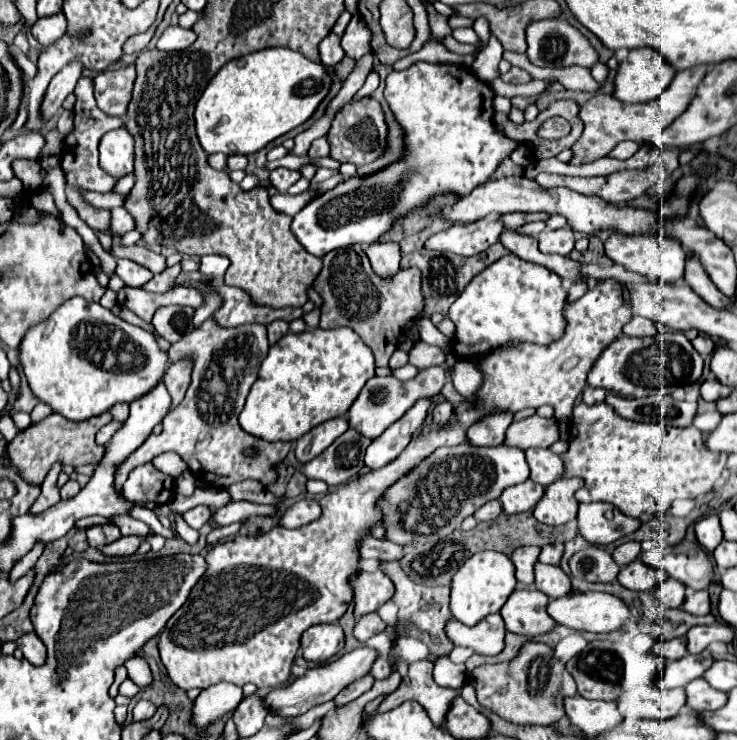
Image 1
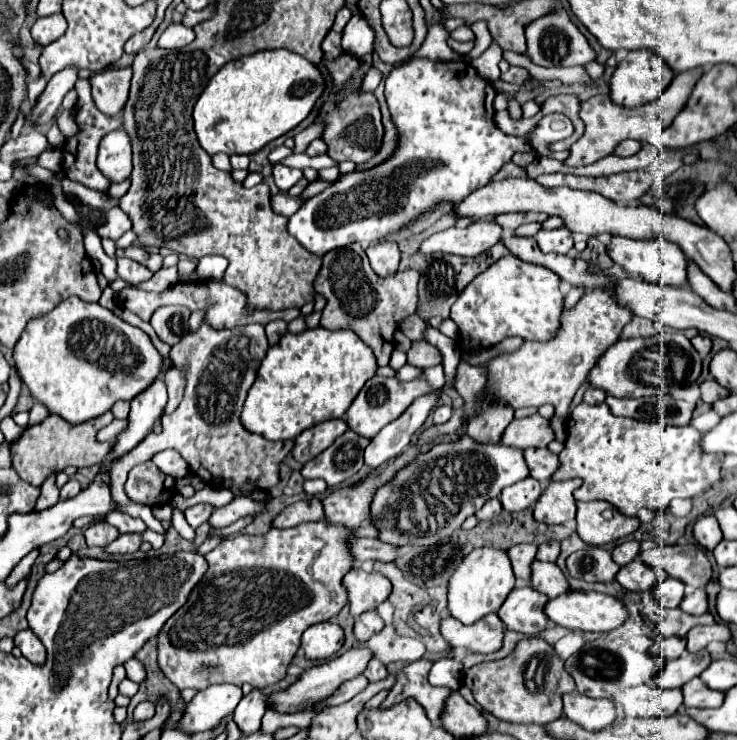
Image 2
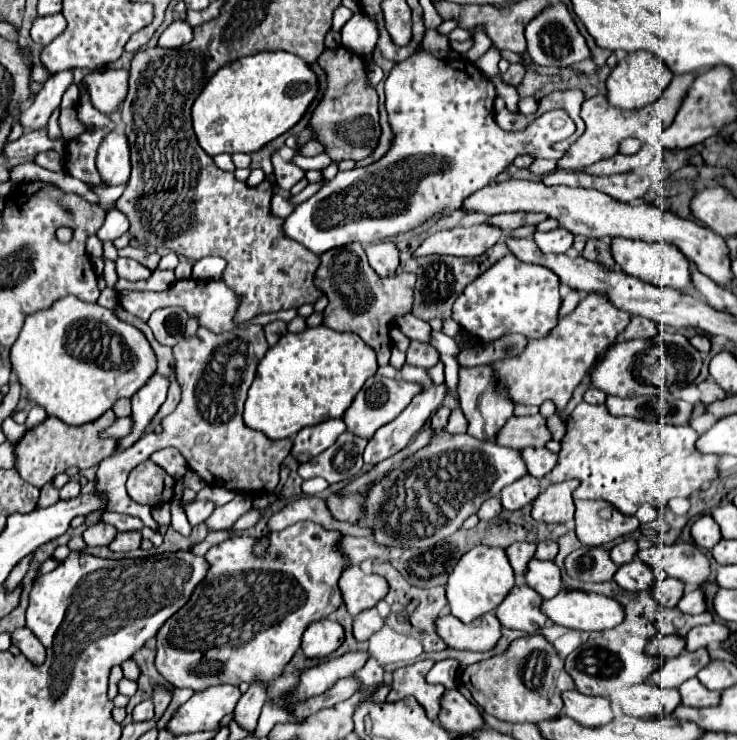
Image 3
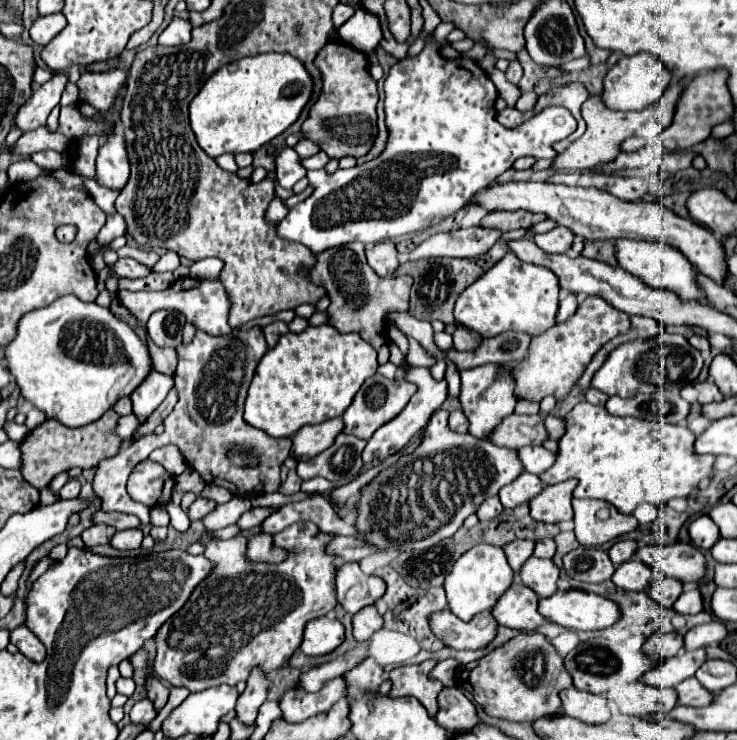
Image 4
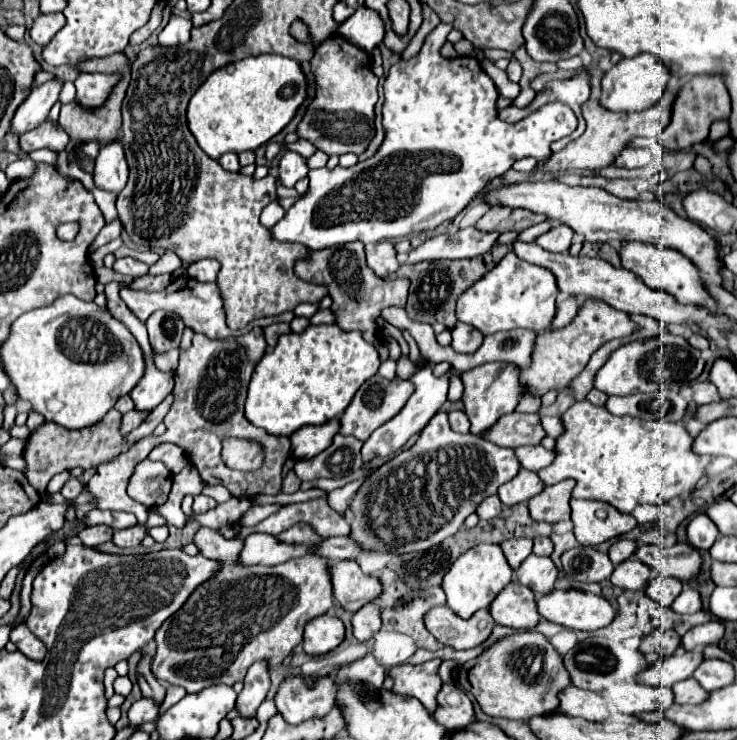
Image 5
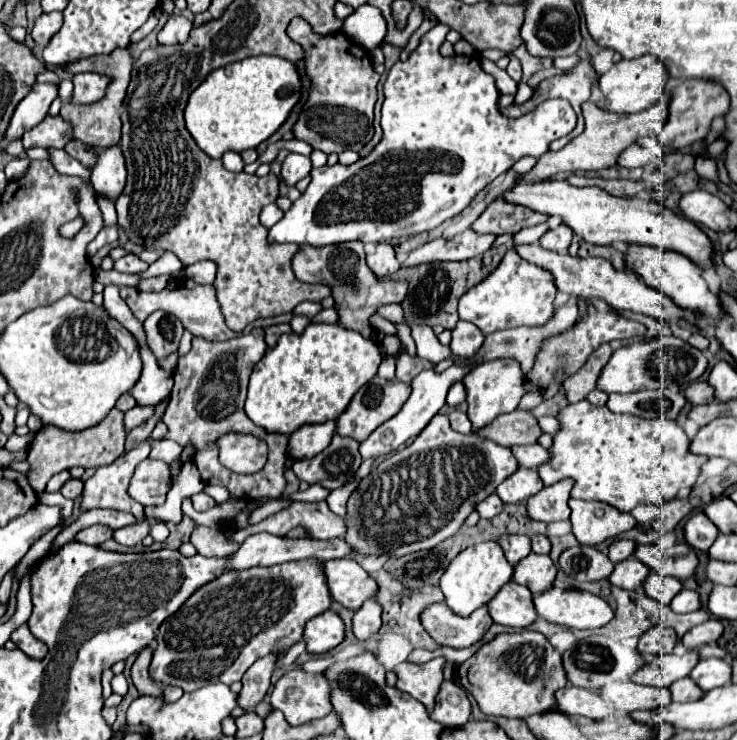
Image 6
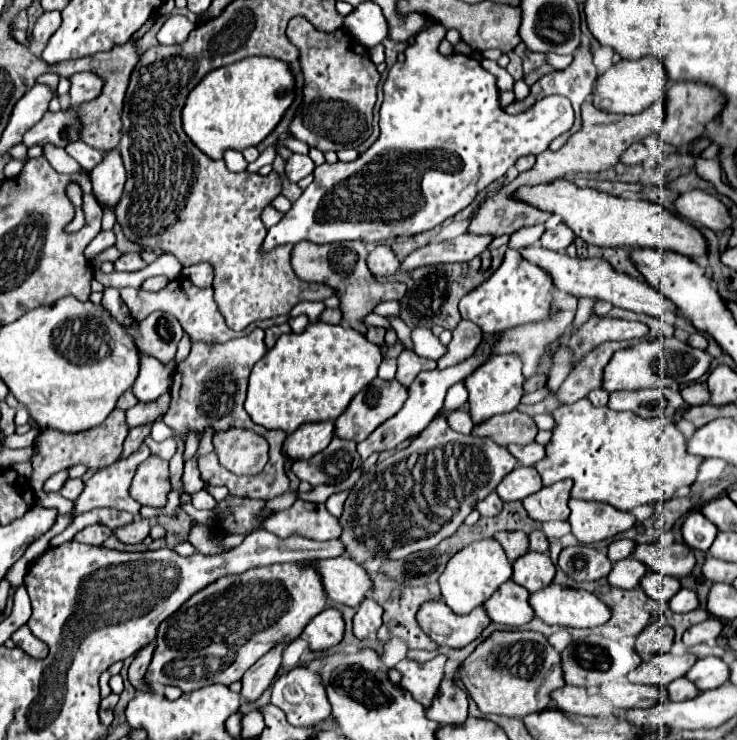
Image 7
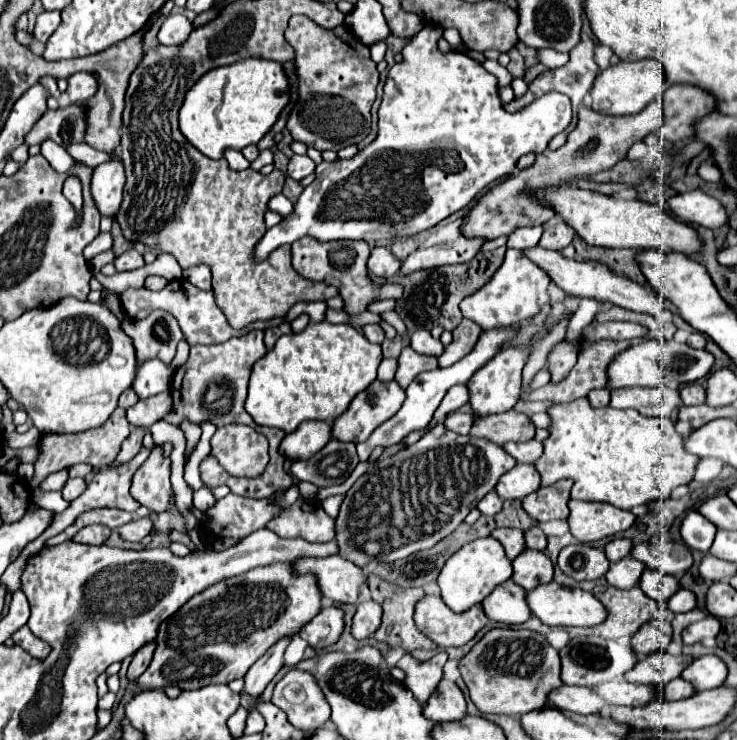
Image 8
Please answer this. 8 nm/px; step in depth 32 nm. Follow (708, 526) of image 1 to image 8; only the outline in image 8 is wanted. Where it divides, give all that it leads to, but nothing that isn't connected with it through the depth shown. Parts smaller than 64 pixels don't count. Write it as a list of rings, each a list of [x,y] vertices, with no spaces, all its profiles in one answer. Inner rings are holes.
[[[690,510],[686,514],[686,518],[682,520],[680,534],[682,534],[682,540],[690,548],[700,550],[700,552],[708,552],[712,546],[714,534],[716,534],[716,526],[710,520],[706,520],[700,512]]]

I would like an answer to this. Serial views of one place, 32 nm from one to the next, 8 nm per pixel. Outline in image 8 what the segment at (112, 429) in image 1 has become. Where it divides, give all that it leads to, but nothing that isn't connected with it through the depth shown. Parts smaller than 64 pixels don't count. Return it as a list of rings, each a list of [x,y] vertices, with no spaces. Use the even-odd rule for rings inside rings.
[[[162,392],[160,396],[150,396],[148,400],[138,400],[134,406],[126,410],[128,422],[132,426],[150,428],[154,422],[162,420],[172,410],[170,392]]]

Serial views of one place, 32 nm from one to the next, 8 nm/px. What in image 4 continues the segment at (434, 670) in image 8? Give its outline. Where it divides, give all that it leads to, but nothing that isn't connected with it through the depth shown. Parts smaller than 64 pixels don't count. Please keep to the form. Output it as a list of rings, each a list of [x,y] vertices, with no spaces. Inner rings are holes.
[[[426,660],[416,666],[398,666],[390,672],[392,680],[392,696],[414,696],[420,700],[420,704],[428,710],[428,714],[434,718],[438,710],[436,696],[442,690],[442,682],[430,678],[430,672],[438,660]]]

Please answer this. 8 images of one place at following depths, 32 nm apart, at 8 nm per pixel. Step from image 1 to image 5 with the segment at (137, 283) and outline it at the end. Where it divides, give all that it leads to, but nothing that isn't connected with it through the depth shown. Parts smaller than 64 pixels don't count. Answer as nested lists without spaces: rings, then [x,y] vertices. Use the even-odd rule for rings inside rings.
[[[120,258],[114,262],[114,270],[120,274],[128,274],[128,276],[144,276],[148,272],[148,266],[136,258]]]

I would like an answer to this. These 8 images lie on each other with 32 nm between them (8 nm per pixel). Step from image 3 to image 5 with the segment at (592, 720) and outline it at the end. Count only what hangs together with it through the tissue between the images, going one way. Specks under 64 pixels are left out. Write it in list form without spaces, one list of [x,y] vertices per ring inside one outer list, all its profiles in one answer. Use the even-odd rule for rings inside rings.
[[[570,684],[558,692],[558,700],[558,710],[568,716],[580,716],[590,722],[602,722],[610,716],[604,698],[598,692],[588,692]]]

